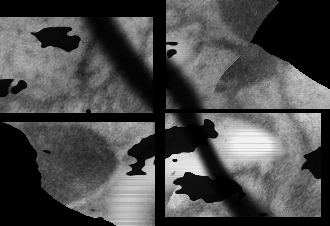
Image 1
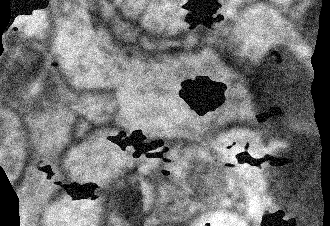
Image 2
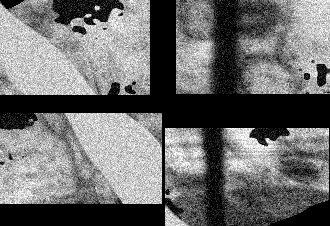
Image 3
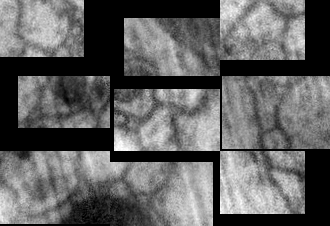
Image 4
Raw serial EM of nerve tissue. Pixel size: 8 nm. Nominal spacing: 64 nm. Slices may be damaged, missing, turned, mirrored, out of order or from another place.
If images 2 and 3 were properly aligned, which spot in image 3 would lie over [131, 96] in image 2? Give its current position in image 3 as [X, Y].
[127, 46]

